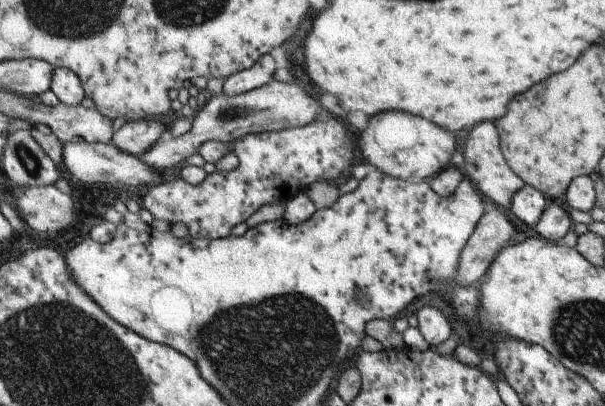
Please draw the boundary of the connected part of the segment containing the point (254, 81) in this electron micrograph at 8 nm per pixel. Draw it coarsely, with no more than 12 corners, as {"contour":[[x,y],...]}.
{"contour":[[273,53],[224,80],[236,96],[269,84],[277,65]]}

